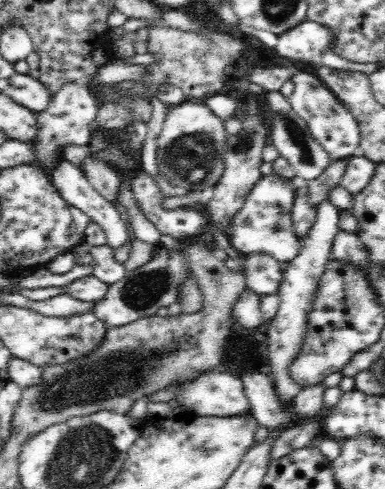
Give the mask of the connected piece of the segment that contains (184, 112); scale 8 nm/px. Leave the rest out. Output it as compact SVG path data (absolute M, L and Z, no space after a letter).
M186 100L175 105L166 114L161 132L157 138L158 172L173 186L181 186L186 192L211 188L217 184L224 171L224 154L228 133L224 120L219 118L203 101Z

